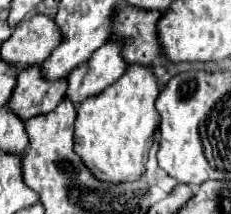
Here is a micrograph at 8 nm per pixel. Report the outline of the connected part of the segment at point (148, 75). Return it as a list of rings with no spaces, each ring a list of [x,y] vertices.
[[[129,65],[115,85],[109,85],[95,97],[87,97],[87,101],[77,107],[75,153],[95,177],[119,183],[133,181],[143,173],[149,153],[147,145],[159,127],[159,113],[155,109],[157,95],[159,85],[155,73],[145,65]]]

